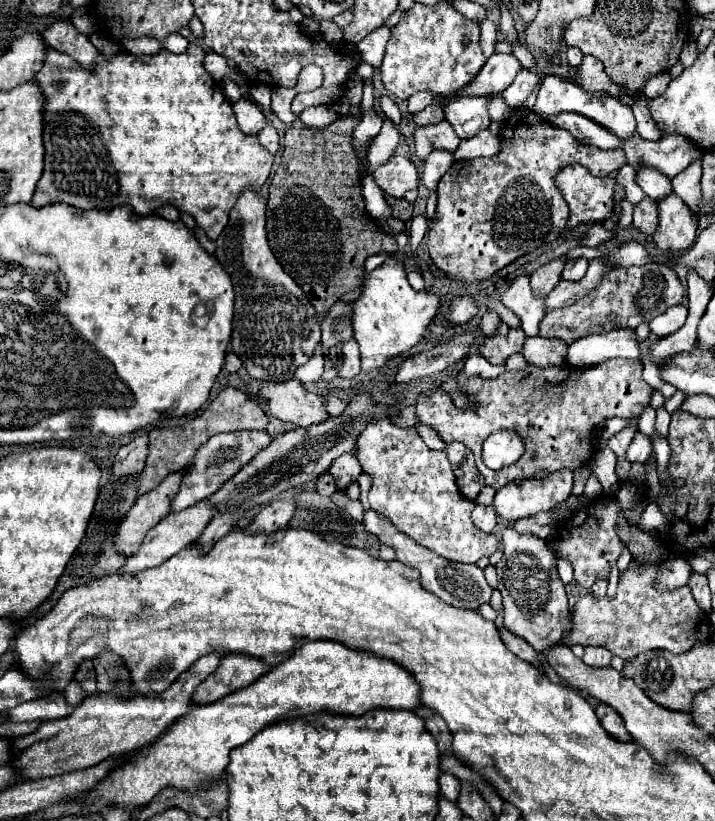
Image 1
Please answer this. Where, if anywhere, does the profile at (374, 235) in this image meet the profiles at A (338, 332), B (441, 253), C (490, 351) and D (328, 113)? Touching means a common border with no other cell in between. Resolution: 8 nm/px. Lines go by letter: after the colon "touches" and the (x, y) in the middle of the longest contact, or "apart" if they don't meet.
A: touches (331, 305)
B: apart
C: apart
D: touches (323, 127)

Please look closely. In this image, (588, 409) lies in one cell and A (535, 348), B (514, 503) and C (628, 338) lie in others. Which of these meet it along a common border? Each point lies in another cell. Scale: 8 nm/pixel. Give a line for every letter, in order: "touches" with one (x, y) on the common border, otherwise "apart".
A: touches (546, 366)
B: touches (514, 481)
C: touches (603, 361)

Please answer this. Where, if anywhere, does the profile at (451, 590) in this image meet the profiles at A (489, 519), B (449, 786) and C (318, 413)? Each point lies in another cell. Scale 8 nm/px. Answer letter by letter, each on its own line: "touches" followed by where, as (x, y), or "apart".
A: apart
B: apart
C: apart

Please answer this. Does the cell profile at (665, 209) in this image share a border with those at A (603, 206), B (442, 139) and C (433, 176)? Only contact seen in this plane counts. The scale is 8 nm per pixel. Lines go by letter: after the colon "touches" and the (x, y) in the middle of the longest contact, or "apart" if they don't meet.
A: apart
B: apart
C: apart

